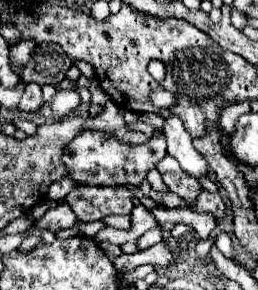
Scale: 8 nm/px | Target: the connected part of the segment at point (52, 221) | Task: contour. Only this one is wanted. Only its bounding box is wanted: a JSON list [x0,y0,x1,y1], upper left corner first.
[36,202,76,232]

